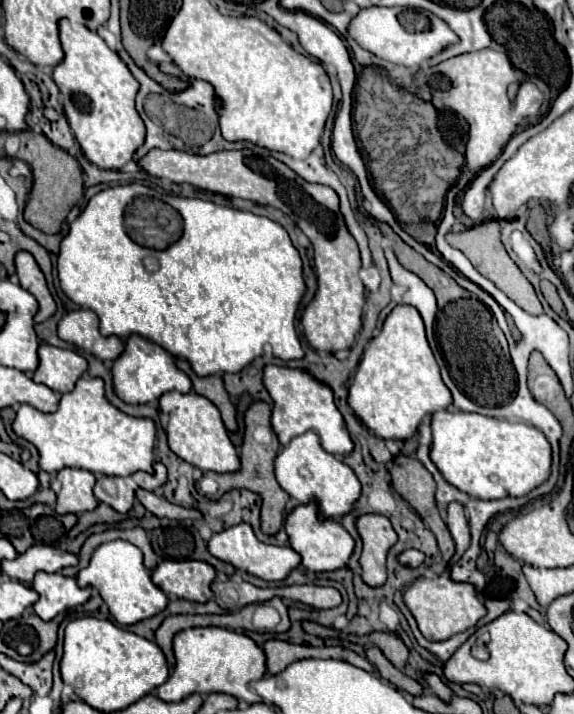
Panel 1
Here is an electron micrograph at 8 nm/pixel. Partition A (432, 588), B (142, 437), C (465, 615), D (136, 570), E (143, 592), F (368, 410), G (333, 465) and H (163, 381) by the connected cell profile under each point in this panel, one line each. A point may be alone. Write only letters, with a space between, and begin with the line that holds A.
A C
B
D E
F
G
H

